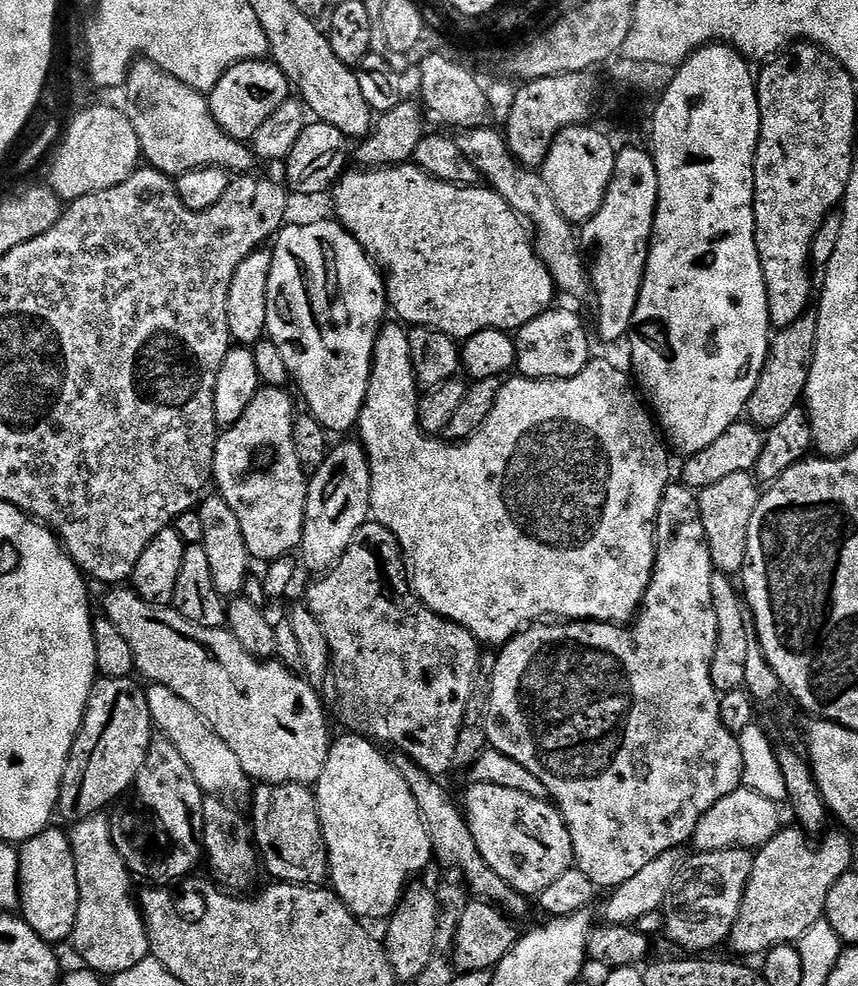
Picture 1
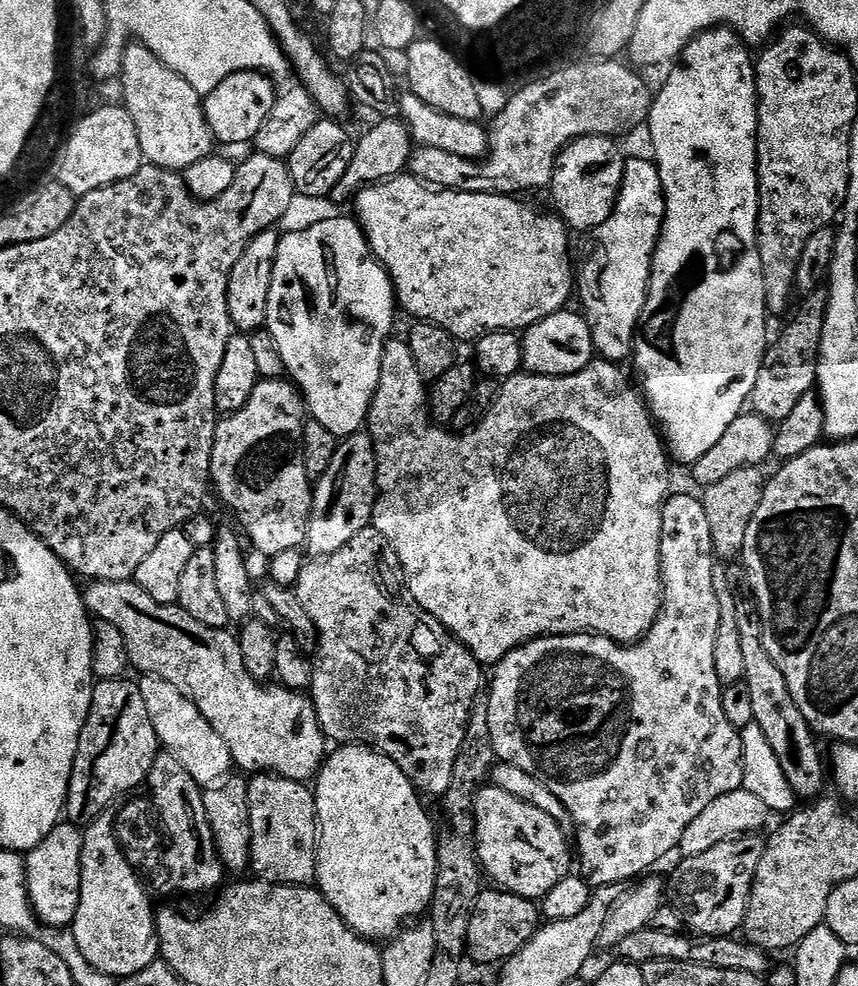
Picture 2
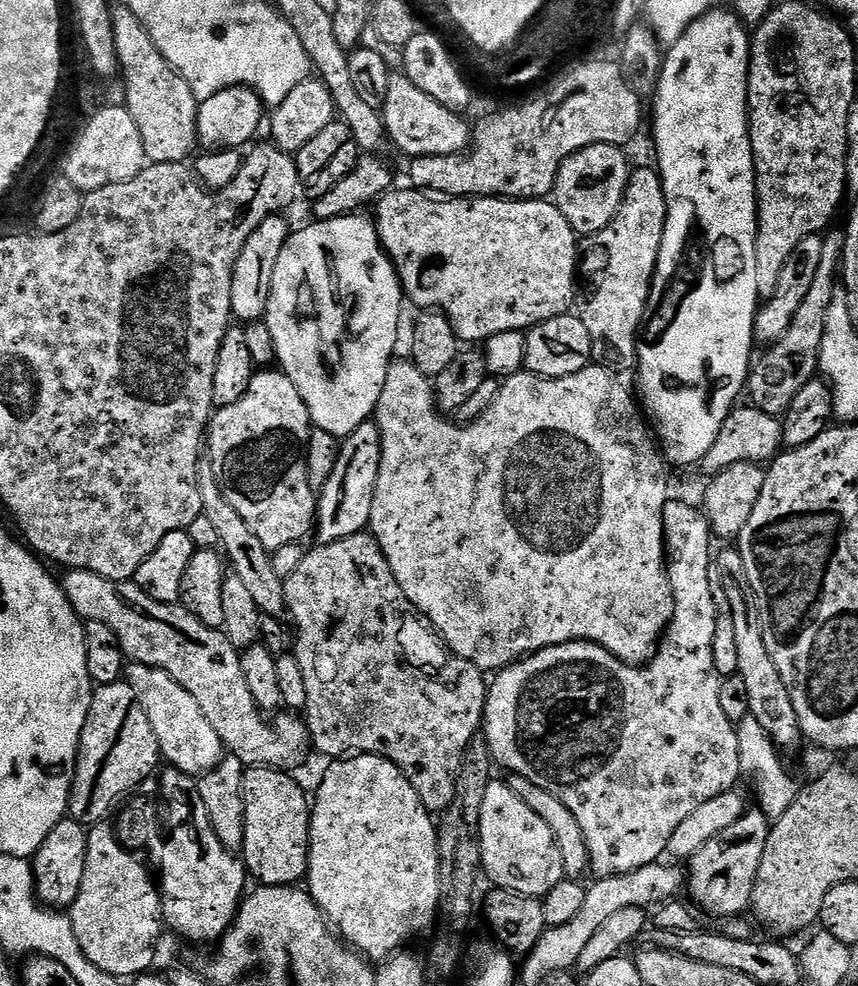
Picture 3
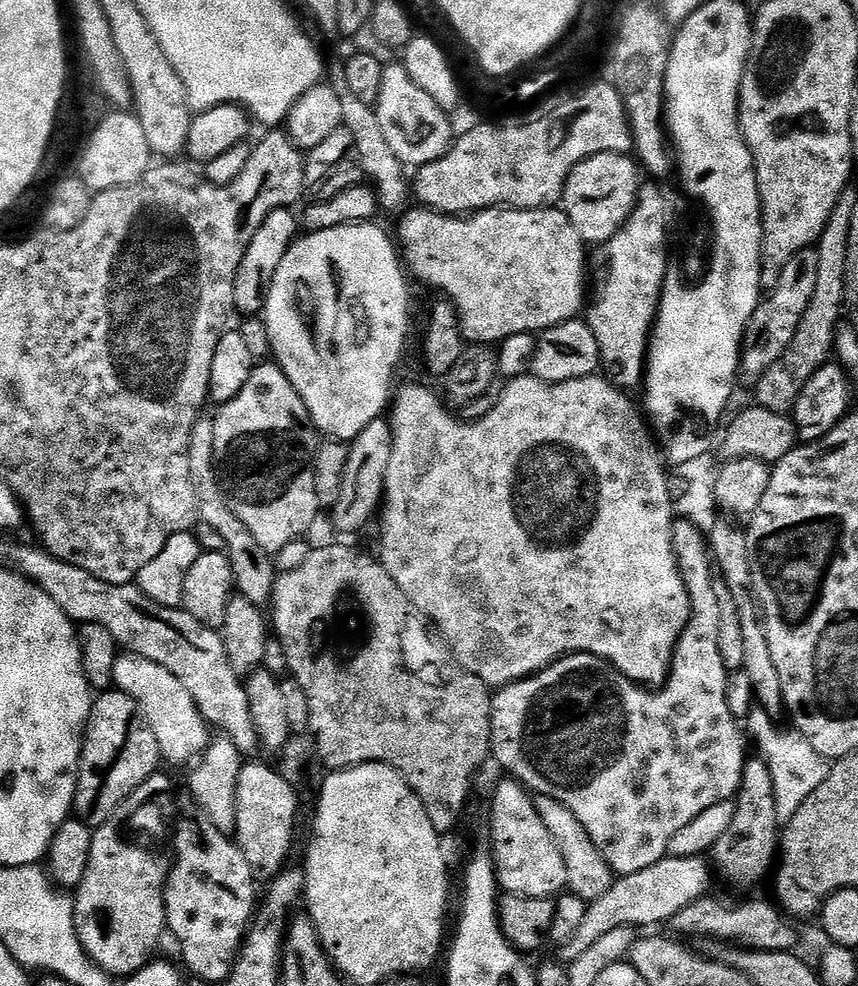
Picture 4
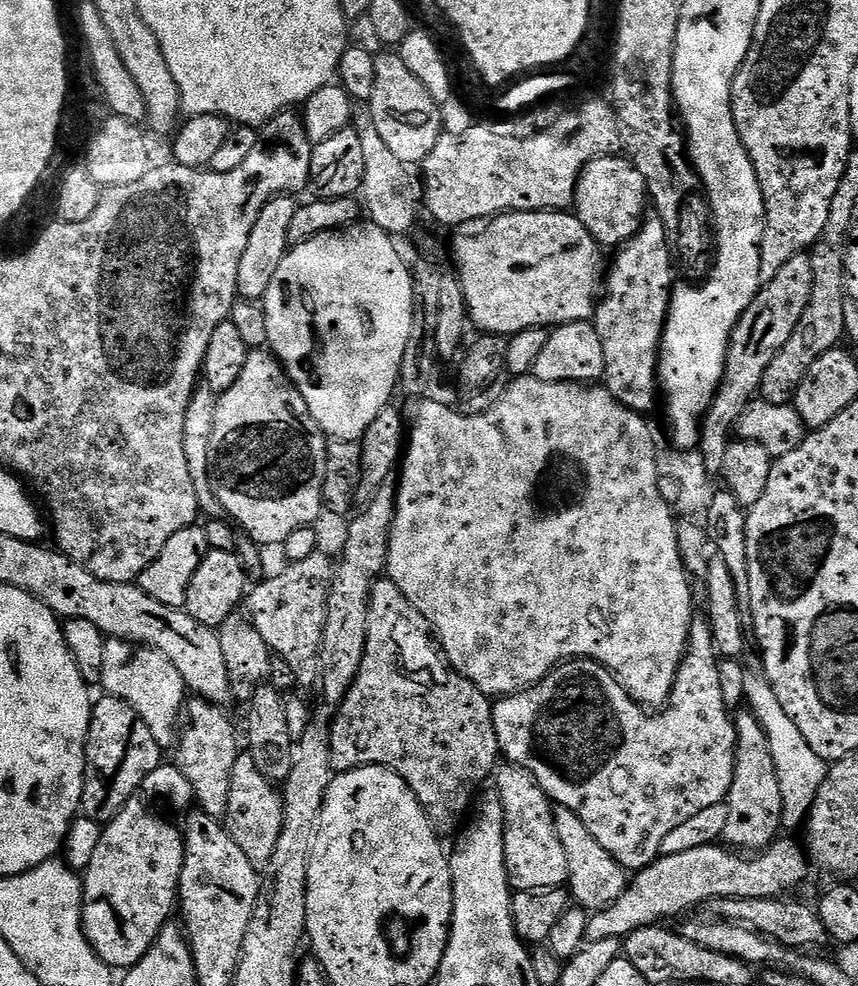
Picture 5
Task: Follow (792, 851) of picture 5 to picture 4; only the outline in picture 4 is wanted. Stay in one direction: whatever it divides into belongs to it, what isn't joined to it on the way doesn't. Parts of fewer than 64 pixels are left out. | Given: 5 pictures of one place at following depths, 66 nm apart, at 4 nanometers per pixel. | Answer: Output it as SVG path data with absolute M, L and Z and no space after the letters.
M670 856L654 862L654 866L646 866L646 870L638 870L638 874L630 874L613 879L611 886L594 901L586 910L586 918L582 918L582 926L574 930L570 939L562 945L563 959L572 961L578 954L590 950L602 934L610 934L610 930L641 926L640 924L660 924L670 922L685 906L690 906L698 898L709 895L712 884L713 869L707 859L699 856Z

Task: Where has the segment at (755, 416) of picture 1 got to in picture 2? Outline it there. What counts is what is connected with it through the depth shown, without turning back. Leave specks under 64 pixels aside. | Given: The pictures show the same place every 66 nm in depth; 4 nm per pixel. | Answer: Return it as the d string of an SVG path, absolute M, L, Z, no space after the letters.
M821 286L803 297L800 305L795 305L791 313L792 321L780 332L780 337L773 339L767 345L764 353L764 361L758 370L758 382L754 382L750 408L757 416L769 422L785 420L794 410L794 405L802 399L802 394L813 391L816 388L816 367L820 357L820 343L822 342L822 326L826 326L826 310L828 309L828 289Z

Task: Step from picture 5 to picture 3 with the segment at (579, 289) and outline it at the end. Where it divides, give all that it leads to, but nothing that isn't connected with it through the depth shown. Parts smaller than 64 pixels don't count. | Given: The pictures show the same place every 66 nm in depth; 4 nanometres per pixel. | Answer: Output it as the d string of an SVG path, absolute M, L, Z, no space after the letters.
M405 186L401 192L396 191L387 191L374 204L374 210L376 210L374 223L380 244L396 266L396 277L400 280L400 286L404 290L407 303L409 305L417 304L417 309L420 310L439 310L450 322L450 326L454 326L456 336L462 342L468 342L468 340L483 342L490 339L494 334L524 332L527 329L535 328L537 324L546 322L550 318L565 315L573 307L578 295L578 237L570 226L570 222L566 222L562 210L558 210L551 199L517 200L498 196L433 198L423 191L413 190L408 186Z

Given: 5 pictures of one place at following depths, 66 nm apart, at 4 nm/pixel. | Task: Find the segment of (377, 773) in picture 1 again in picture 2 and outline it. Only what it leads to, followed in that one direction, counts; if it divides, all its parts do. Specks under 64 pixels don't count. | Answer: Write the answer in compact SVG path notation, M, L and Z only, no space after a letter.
M341 744L335 750L327 753L326 759L320 766L314 780L316 793L316 823L318 825L318 839L316 842L316 879L315 887L338 910L340 917L350 925L359 936L364 936L373 942L384 942L396 935L413 918L420 918L432 907L432 895L436 885L436 837L437 829L432 829L432 820L424 809L425 801L421 793L406 778L406 774L389 756L383 756L375 748L366 744Z

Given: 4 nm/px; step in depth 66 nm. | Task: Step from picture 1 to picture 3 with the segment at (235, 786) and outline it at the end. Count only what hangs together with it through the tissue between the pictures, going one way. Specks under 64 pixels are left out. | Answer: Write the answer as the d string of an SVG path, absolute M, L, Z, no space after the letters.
M135 662L127 665L126 682L136 691L136 699L140 701L142 710L146 710L150 726L154 726L160 755L171 767L199 777L220 764L226 755L226 749L218 738L218 730L214 730L214 726L206 722L202 706L194 702L194 694L190 694L182 685L174 682L174 678L170 678L168 672Z

